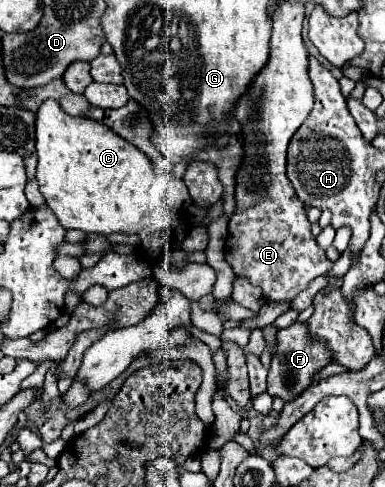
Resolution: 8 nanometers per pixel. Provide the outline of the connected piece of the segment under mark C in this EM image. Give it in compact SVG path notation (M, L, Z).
M51 99L39 107L35 131L39 191L61 227L99 235L133 235L143 229L149 187L155 183L155 171L145 153L95 121L63 113L59 103Z

